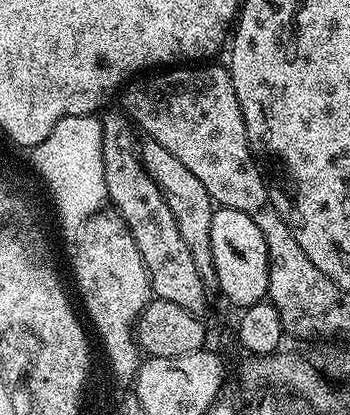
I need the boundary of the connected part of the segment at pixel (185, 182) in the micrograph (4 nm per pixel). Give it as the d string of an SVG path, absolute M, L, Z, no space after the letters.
M145 138L138 150L146 173L158 185L166 205L170 205L170 213L174 213L174 221L178 221L178 233L182 233L182 241L186 241L186 249L190 249L190 257L198 268L198 277L202 277L202 285L206 289L218 288L210 243L210 221L214 210L212 195L206 193L206 185L202 185L202 181L198 181L198 177L194 177L194 173L190 173L190 169L186 169L186 165L182 165L178 157L174 157L174 153L162 149L158 141Z

